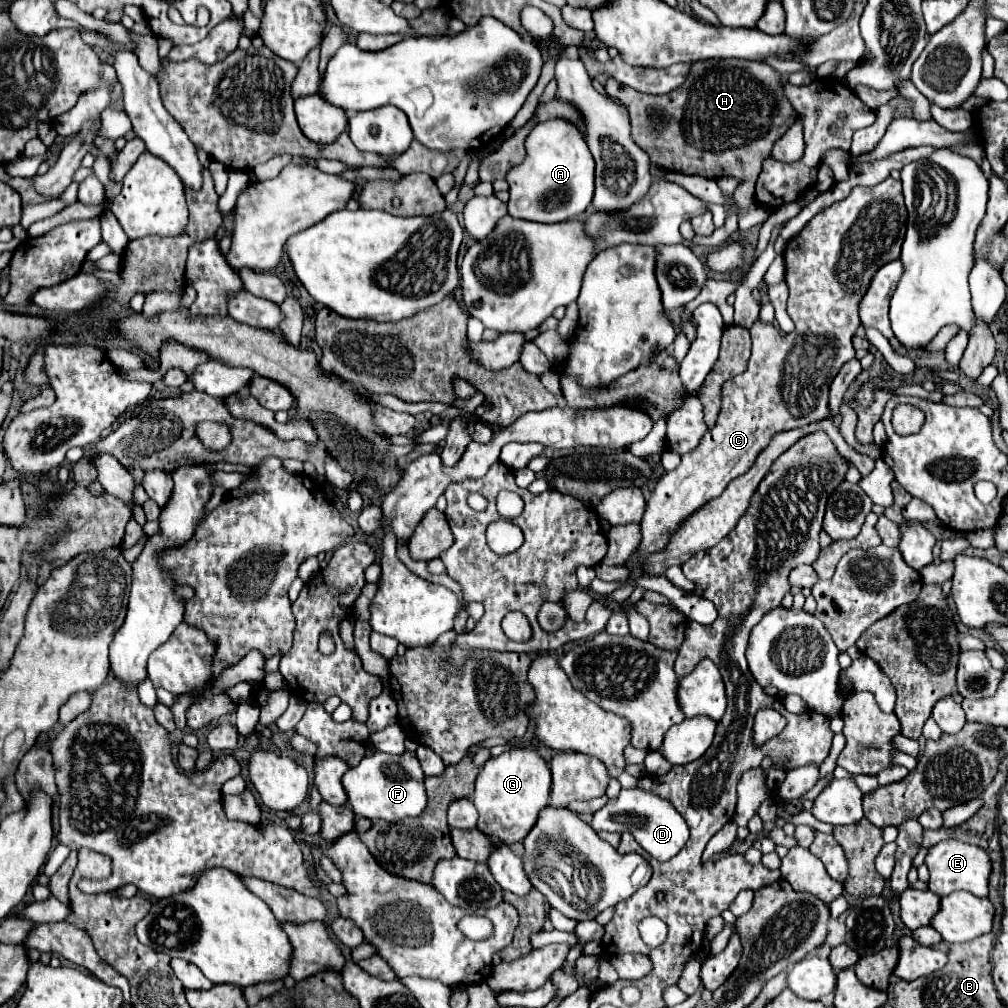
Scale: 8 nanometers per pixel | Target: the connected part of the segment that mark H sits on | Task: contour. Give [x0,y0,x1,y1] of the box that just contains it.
[606,59,796,215]

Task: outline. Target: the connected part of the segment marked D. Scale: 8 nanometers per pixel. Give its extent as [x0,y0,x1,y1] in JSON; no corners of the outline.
[592,787,688,861]

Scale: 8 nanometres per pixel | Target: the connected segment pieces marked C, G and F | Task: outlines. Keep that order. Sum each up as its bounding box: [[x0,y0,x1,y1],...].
[[640,177,906,553],[472,747,552,845],[342,753,426,821]]

